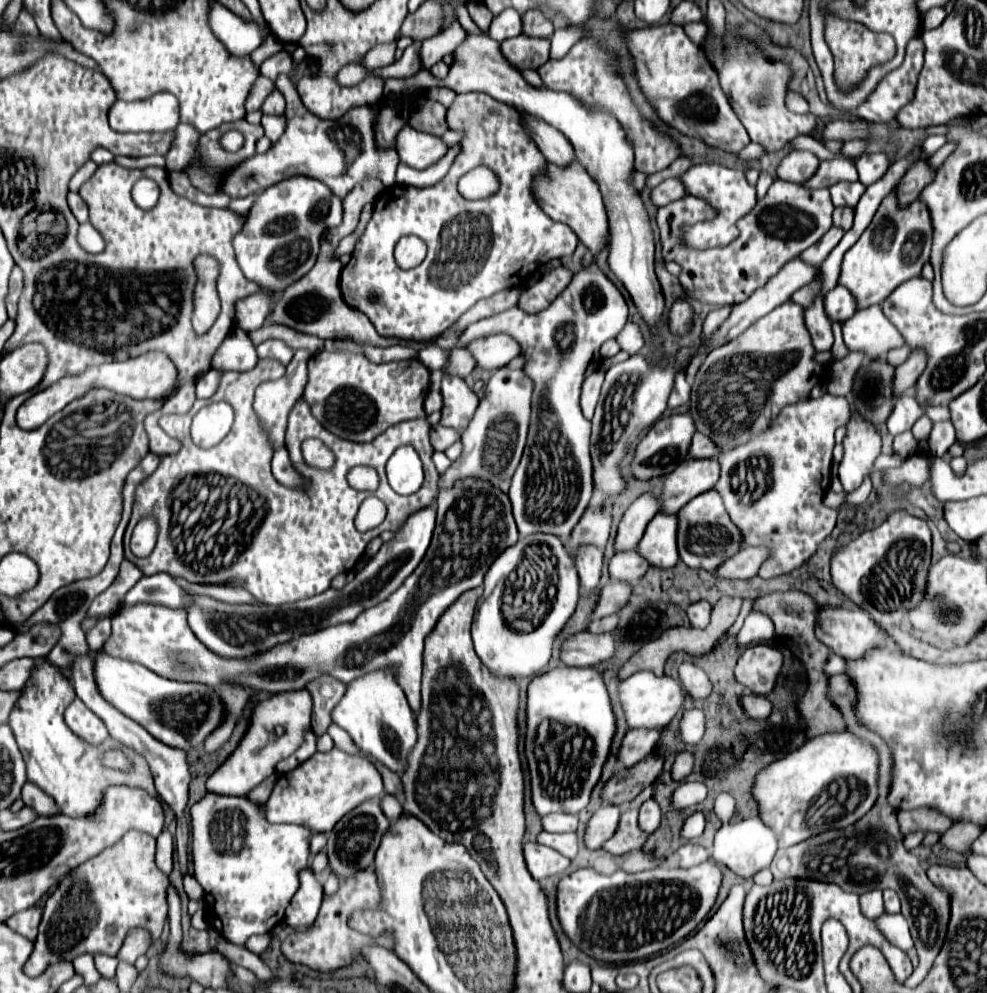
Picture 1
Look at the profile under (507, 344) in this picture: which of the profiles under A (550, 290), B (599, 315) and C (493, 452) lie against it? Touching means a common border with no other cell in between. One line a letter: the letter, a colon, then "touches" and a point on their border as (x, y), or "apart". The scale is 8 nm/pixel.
A: apart
B: touches (499, 333)
C: touches (498, 368)

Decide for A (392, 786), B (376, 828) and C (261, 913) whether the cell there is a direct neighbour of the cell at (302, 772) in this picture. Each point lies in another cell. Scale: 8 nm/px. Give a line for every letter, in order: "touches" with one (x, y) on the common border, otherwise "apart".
A: touches (381, 775)
B: touches (350, 810)
C: touches (284, 823)

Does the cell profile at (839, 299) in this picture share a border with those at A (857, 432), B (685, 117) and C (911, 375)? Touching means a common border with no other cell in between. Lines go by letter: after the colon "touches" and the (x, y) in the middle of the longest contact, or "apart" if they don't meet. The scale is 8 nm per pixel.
A: apart
B: apart
C: apart

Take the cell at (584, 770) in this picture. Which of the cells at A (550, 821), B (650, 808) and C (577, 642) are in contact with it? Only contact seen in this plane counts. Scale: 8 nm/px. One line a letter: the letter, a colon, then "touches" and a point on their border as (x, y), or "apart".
A: touches (560, 813)
B: apart
C: touches (577, 666)

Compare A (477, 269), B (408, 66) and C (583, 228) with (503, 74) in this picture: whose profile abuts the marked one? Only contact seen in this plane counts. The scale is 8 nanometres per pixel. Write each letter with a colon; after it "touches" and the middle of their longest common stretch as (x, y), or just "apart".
A: touches (492, 97)
B: touches (403, 77)
C: touches (601, 198)

